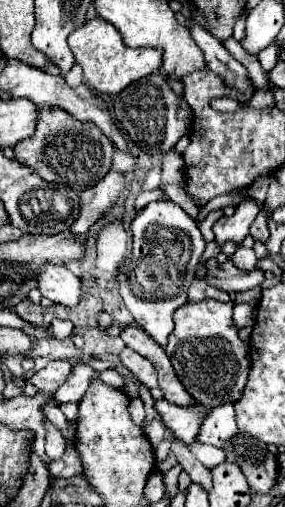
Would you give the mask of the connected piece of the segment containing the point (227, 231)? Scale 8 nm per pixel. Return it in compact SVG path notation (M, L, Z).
M244 200L242 204L236 206L234 216L230 218L220 218L212 230L214 230L214 240L218 242L218 246L222 246L224 242L234 242L240 244L246 236L248 236L248 228L252 224L252 220L256 218L256 214L260 212L258 202L256 200Z

